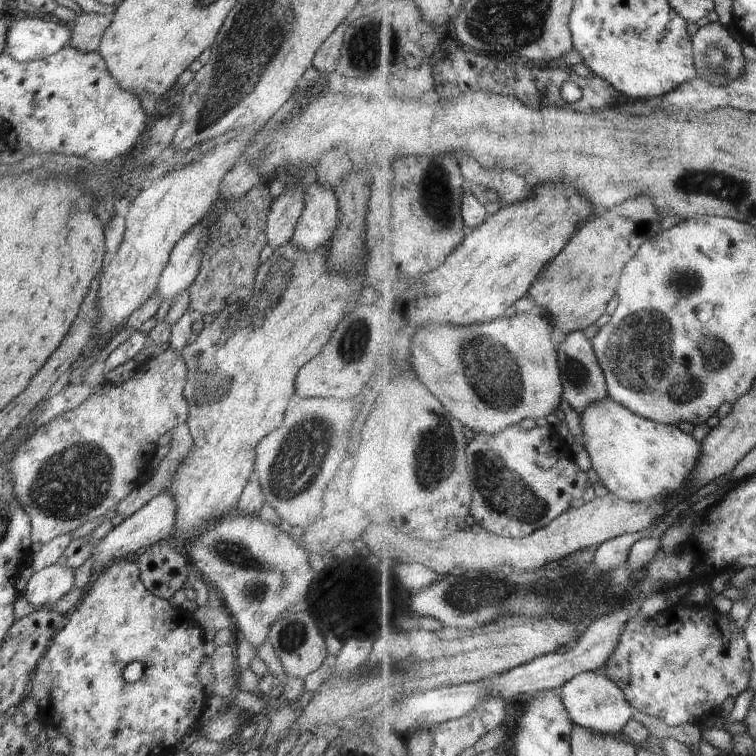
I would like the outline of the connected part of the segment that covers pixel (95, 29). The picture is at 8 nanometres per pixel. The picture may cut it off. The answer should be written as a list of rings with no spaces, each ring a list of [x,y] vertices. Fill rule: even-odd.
[[[82,11],[76,15],[75,23],[71,25],[70,46],[80,52],[94,52],[100,46],[106,26],[112,22],[111,14],[100,15]]]

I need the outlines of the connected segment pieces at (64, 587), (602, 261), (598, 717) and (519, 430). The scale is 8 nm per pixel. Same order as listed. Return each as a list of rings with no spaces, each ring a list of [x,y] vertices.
[[[54,563],[36,571],[21,595],[36,609],[53,608],[74,586],[74,569]]]
[[[648,196],[608,210],[602,220],[600,216],[594,217],[578,229],[566,250],[547,265],[542,278],[538,278],[530,290],[529,296],[536,302],[537,310],[551,315],[557,327],[567,335],[596,324],[608,310],[608,302],[619,294],[626,266],[637,257],[650,238],[664,231],[661,222],[658,204]]]
[[[595,671],[579,674],[565,684],[560,692],[574,722],[600,734],[623,734],[626,725],[636,718],[636,708],[625,691],[608,675],[596,674]]]
[[[518,424],[510,426],[496,436],[477,434],[469,442],[467,455],[470,458],[470,474],[475,487],[471,514],[477,520],[478,528],[505,537],[526,537],[568,512],[578,498],[583,498],[586,488],[591,485],[586,471],[572,460],[568,450],[570,450],[568,442],[552,425],[545,427],[536,425],[526,429]]]

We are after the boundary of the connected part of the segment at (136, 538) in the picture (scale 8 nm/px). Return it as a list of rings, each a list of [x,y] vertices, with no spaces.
[[[160,493],[142,506],[134,514],[125,518],[117,527],[114,527],[103,539],[100,539],[93,549],[93,558],[97,563],[106,566],[126,554],[134,554],[140,548],[148,548],[160,541],[169,541],[174,537],[176,524],[176,502],[168,494]]]

